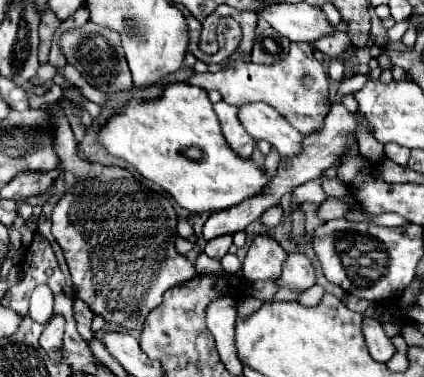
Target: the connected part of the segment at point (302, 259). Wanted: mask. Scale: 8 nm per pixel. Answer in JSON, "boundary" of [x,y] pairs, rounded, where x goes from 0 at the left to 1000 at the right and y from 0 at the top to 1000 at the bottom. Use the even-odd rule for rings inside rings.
{"boundary":[[[684,674],[679,679],[679,716],[670,716],[665,737],[656,743],[656,775],[646,780],[642,801],[703,801],[708,775],[741,759],[741,706],[717,674]]]}

